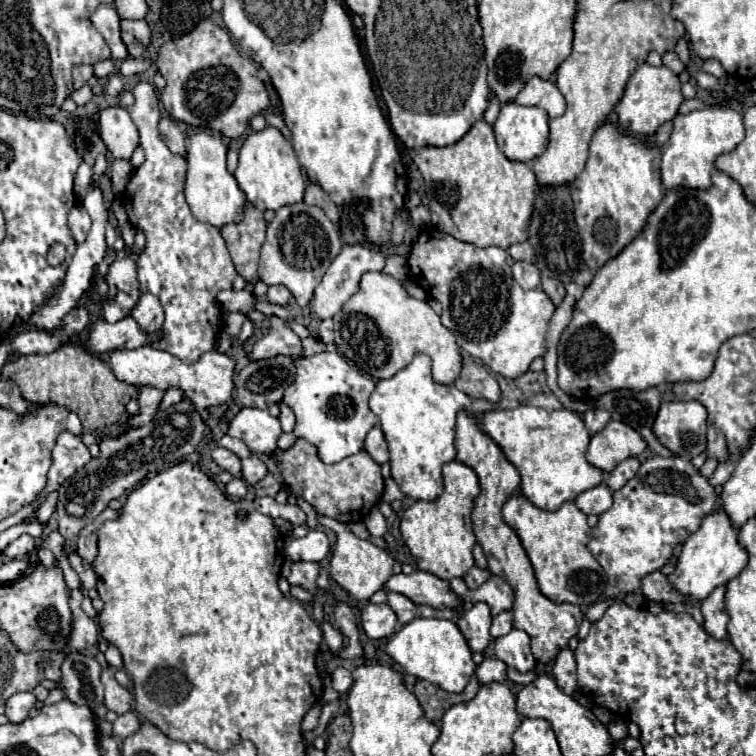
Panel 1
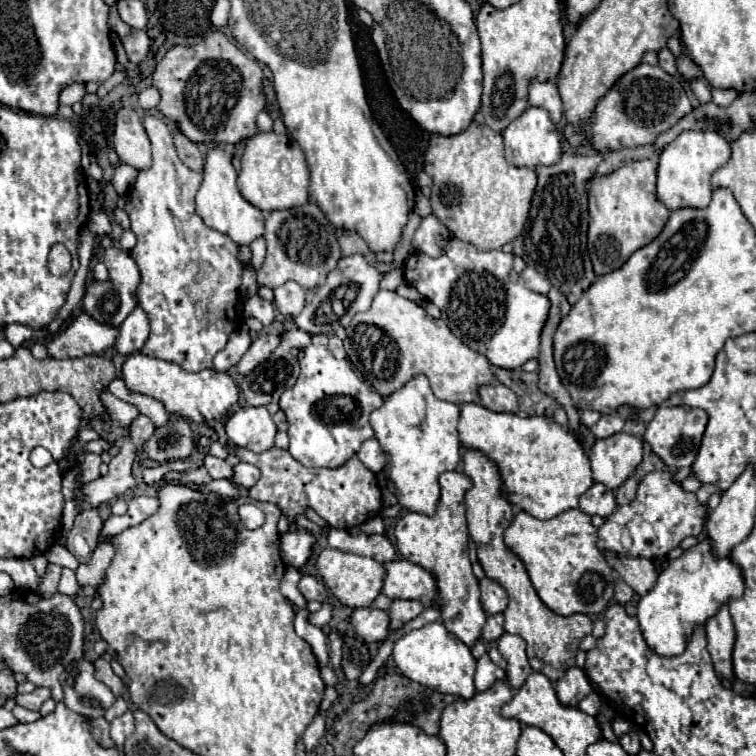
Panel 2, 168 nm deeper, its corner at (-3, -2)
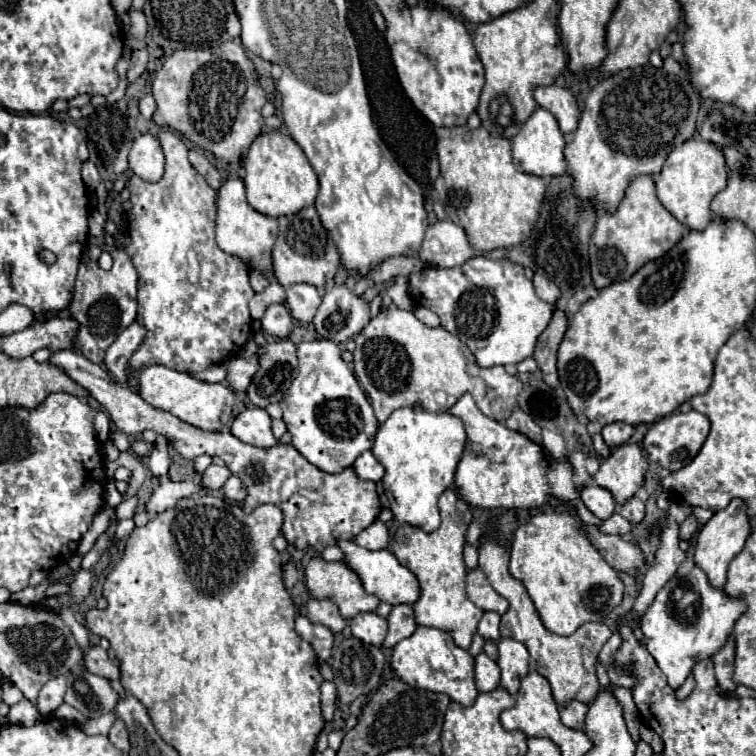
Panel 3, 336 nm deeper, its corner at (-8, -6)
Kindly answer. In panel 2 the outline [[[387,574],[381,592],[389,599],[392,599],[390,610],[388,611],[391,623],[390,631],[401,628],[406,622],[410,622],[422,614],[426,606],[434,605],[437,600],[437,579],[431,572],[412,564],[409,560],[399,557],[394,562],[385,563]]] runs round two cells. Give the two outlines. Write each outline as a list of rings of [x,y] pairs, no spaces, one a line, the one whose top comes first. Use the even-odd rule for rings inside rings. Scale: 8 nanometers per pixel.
[[[399,557],[394,562],[385,563],[385,569],[387,574],[381,592],[389,599],[417,600],[422,602],[425,607],[434,605],[437,600],[438,589],[437,579],[431,572],[421,568],[421,566],[417,566],[417,564],[412,564],[412,562],[402,557]]]
[[[396,599],[392,600],[388,611],[391,623],[390,631],[401,628],[406,622],[410,622],[422,614],[425,606],[417,600]]]

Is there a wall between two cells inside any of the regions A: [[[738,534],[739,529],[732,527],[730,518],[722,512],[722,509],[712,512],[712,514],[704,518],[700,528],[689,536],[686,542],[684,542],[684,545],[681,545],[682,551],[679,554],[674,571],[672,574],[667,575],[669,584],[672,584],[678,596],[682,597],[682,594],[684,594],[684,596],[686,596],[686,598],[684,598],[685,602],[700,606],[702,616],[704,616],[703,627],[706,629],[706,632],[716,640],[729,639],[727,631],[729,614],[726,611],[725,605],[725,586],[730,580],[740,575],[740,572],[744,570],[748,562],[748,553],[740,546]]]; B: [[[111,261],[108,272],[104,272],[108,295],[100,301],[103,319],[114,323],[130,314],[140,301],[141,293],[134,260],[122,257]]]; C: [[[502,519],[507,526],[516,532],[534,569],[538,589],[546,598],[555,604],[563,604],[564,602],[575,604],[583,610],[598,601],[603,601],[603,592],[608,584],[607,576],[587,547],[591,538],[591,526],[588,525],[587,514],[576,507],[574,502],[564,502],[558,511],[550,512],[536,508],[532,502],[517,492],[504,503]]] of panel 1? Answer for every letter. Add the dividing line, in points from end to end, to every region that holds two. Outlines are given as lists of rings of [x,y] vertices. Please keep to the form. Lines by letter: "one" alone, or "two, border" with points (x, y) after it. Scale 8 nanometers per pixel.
A: two, border (724, 587), (717, 587), (699, 605)
B: one
C: one

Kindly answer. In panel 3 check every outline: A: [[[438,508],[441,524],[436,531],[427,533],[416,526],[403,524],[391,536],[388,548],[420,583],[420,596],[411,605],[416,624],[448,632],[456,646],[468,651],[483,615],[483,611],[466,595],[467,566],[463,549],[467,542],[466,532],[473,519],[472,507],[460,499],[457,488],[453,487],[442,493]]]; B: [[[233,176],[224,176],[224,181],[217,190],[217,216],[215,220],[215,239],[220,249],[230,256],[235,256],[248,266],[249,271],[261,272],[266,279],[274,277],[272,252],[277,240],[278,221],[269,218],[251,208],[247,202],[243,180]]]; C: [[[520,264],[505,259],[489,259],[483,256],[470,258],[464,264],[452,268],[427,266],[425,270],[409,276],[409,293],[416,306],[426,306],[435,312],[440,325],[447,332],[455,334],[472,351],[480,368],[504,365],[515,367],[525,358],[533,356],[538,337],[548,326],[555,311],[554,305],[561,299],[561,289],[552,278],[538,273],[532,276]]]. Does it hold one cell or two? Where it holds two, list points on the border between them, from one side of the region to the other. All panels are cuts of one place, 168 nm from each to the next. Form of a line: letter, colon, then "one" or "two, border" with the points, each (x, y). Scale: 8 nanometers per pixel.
A: one
B: one
C: two, border (531, 276), (535, 293), (553, 305)

